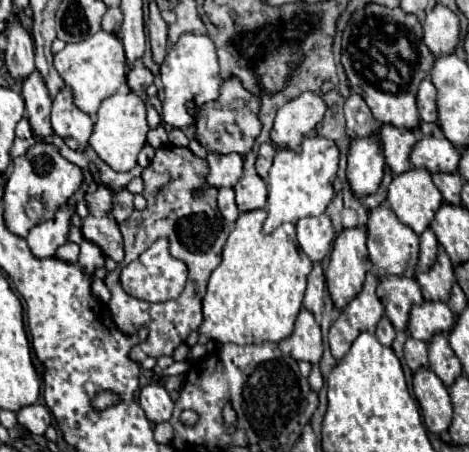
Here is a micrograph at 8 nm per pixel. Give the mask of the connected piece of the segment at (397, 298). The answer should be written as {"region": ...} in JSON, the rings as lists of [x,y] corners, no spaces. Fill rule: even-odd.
{"region":[[[381,275],[377,295],[395,329],[405,329],[407,307],[423,299],[419,283],[413,277],[401,277],[401,275]]]}

